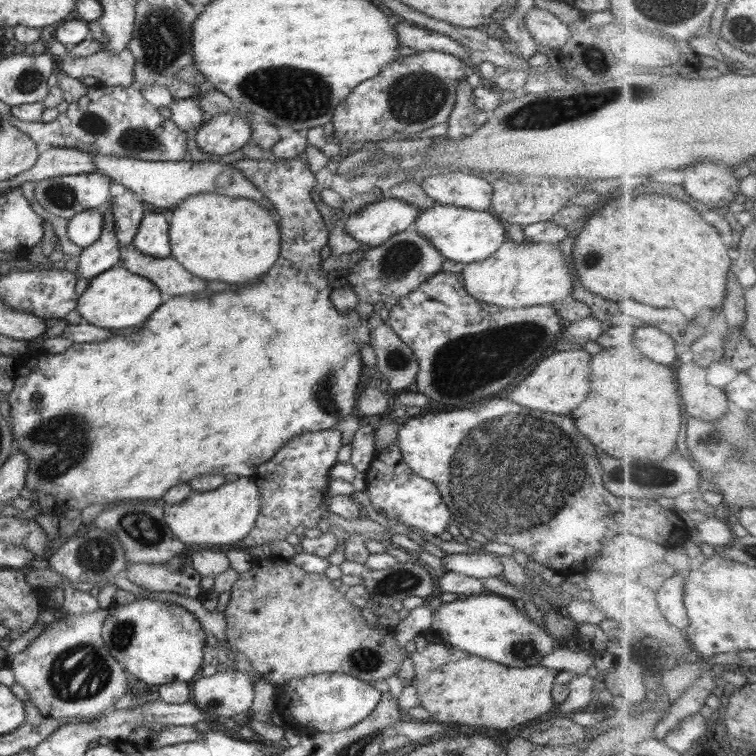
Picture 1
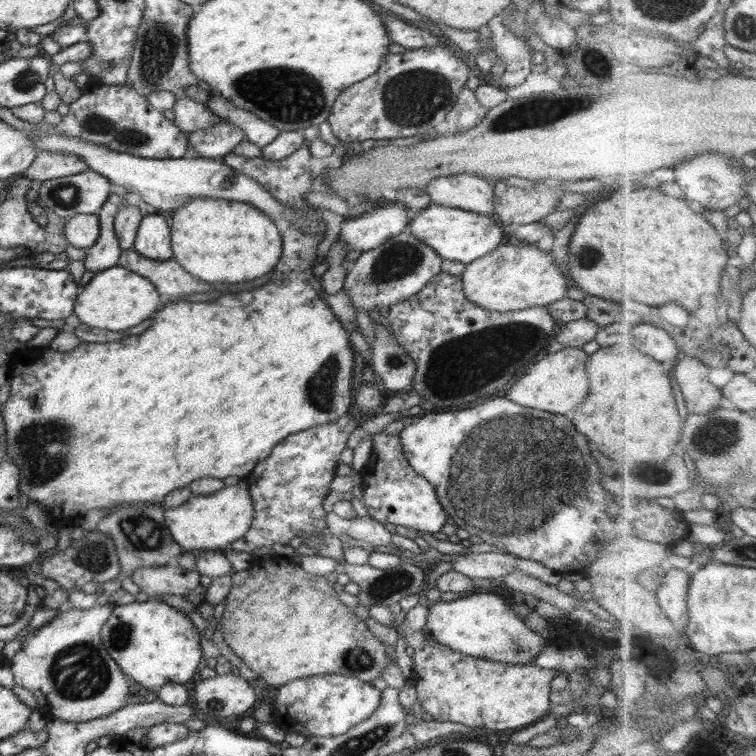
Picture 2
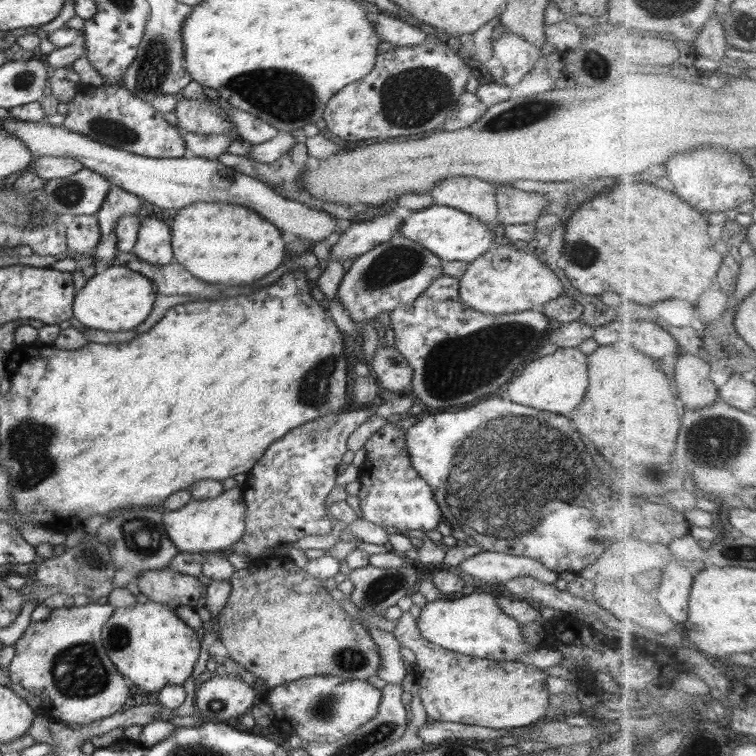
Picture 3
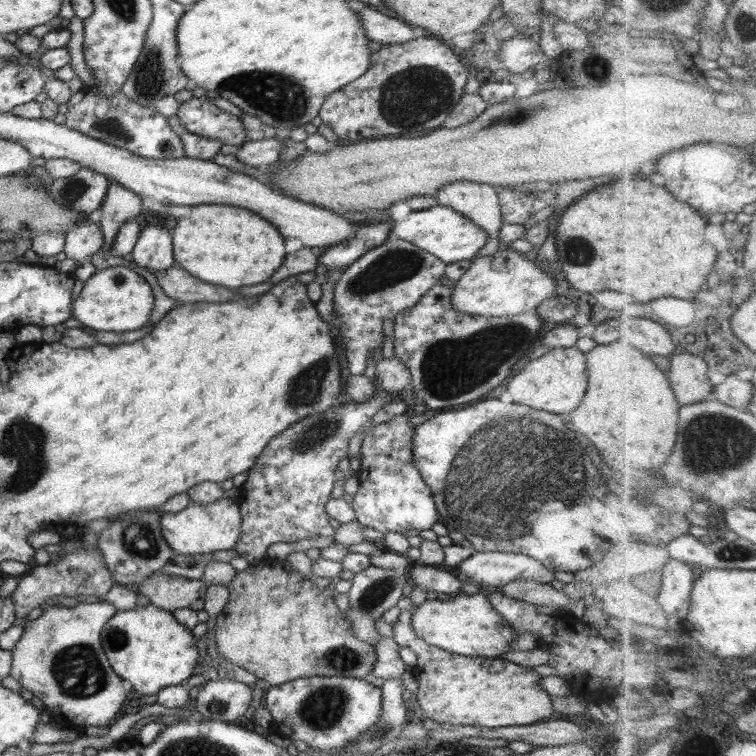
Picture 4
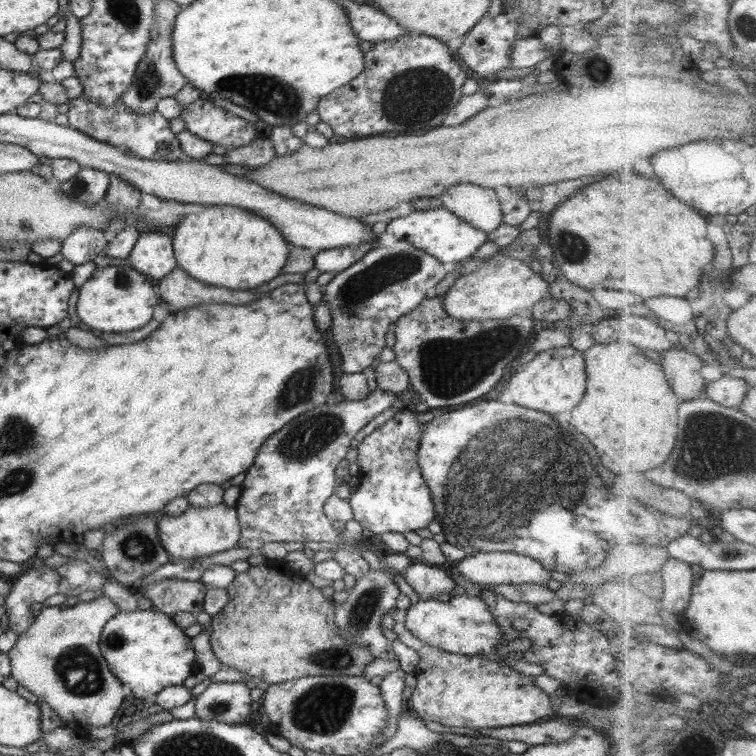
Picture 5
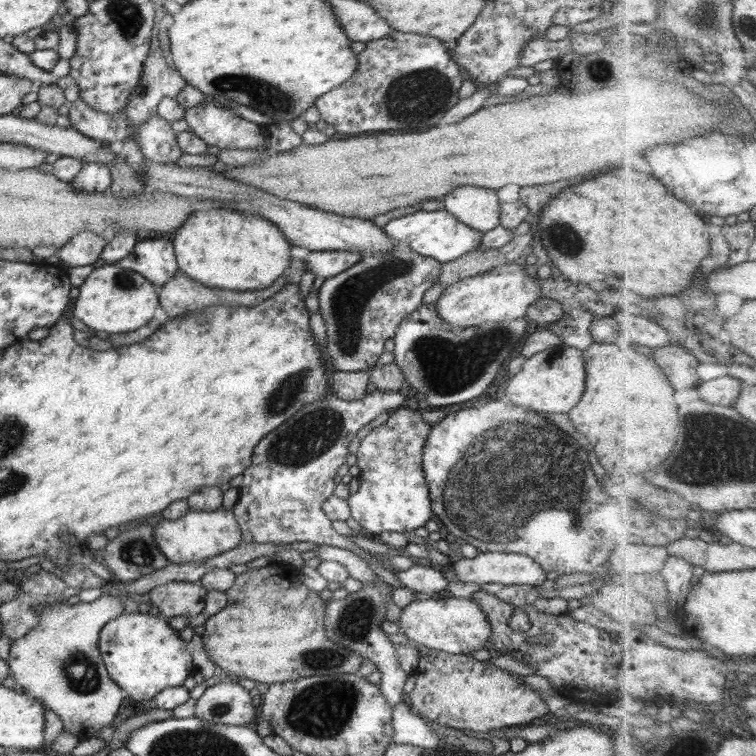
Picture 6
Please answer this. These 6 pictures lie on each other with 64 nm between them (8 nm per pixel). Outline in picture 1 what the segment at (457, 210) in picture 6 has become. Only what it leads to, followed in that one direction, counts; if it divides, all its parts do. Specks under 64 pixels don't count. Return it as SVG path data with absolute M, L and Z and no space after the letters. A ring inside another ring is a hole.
M450 171L427 176L420 182L424 192L435 203L482 212L491 205L493 183L485 175L473 172Z

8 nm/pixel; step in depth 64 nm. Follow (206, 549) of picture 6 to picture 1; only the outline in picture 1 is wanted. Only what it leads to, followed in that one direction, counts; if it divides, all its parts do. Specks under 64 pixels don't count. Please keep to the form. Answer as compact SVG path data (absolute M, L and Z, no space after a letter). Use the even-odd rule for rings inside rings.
M244 476L215 490L192 490L183 502L165 504L163 509L168 528L185 546L219 548L222 544L237 543L254 529L259 506L259 487L254 479Z

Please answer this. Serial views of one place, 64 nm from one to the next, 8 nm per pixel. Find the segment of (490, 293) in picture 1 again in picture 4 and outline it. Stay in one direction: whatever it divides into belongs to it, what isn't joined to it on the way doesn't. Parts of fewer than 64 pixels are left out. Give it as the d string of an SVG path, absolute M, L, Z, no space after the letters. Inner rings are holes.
M501 246L491 256L484 256L473 260L467 272L452 288L451 301L458 313L470 317L482 316L515 316L535 310L547 298L554 296L556 281L540 268L530 255L522 254L510 246Z

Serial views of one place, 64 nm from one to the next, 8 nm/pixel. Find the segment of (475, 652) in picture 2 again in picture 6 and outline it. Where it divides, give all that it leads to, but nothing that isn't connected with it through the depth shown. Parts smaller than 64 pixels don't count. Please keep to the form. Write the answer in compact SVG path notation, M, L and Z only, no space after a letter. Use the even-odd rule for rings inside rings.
M434 596L421 600L415 598L401 609L395 623L411 642L448 654L468 655L473 650L485 648L491 635L489 620L482 612L481 606L470 597L451 596L444 599Z

